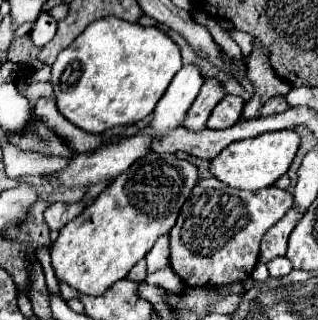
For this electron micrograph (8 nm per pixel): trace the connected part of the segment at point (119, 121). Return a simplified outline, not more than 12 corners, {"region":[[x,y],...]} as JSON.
{"region":[[97,19],[57,57],[57,109],[95,135],[155,109],[161,29]]}

